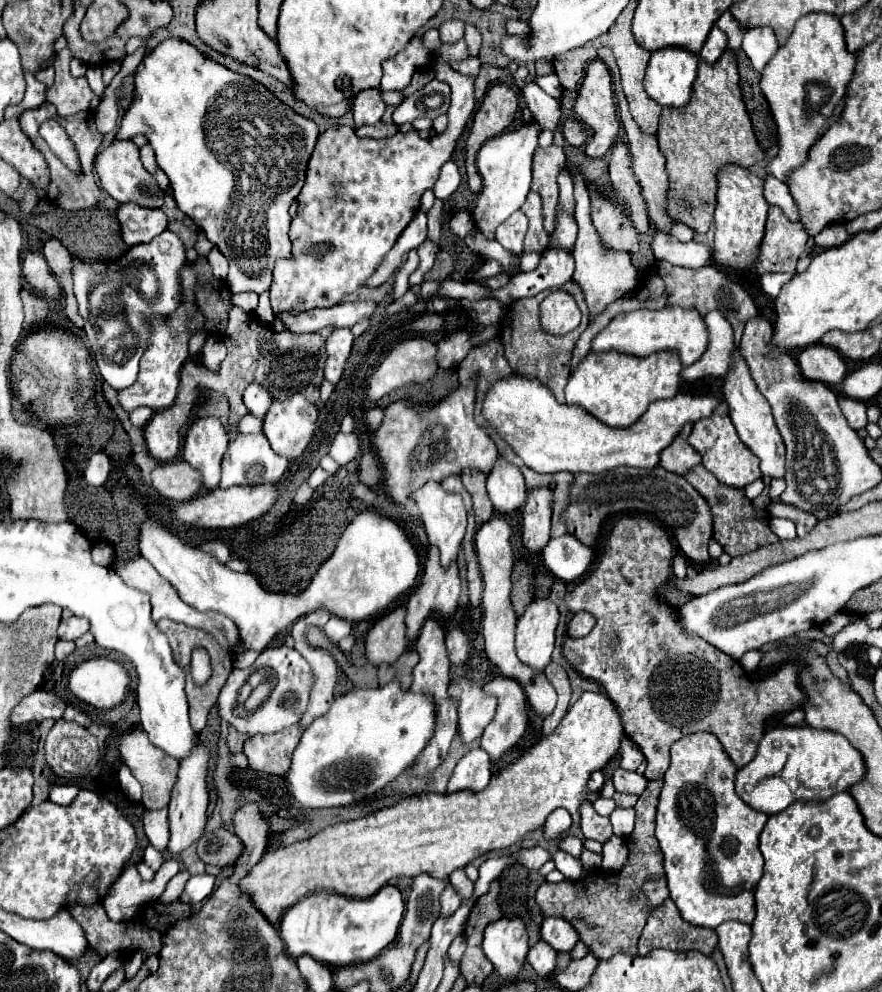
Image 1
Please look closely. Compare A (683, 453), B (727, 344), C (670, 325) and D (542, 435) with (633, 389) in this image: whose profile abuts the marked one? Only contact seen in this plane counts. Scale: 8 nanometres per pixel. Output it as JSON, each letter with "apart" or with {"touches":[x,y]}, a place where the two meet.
{"A":"apart","B":{"touches":[679,374]},"C":{"touches":[641,356]},"D":{"touches":[613,427]}}

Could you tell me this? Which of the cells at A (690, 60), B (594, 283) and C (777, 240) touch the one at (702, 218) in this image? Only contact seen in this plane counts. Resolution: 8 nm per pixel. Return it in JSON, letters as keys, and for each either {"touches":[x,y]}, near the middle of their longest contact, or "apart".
{"A":{"touches":[691,90]},"B":"apart","C":"apart"}

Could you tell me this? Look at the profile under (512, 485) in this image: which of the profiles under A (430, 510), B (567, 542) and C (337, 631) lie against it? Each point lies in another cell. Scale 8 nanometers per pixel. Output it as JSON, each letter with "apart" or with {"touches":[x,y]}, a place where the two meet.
{"A":"apart","B":"apart","C":"apart"}

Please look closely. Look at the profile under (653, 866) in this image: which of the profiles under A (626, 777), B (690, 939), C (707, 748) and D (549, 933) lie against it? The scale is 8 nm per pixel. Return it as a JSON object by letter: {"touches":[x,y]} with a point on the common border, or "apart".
{"A":{"touches":[643,791]},"B":{"touches":[646,922]},"C":{"touches":[658,840]},"D":{"touches":[567,922]}}

